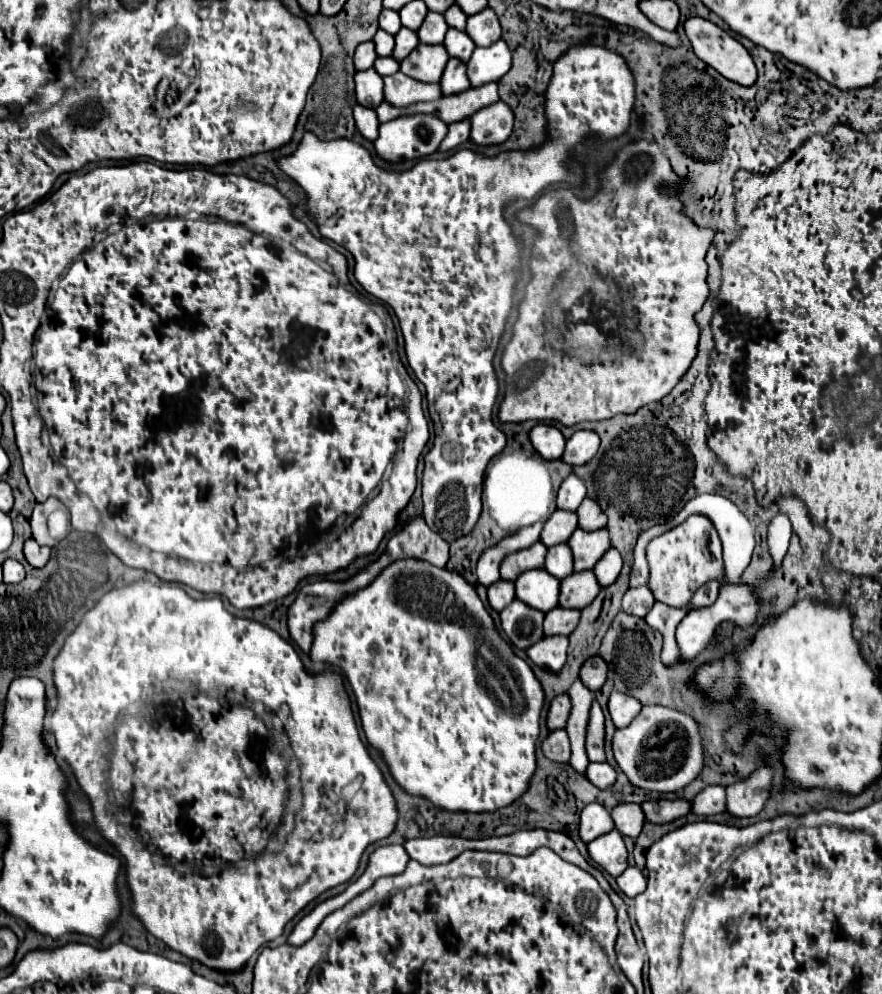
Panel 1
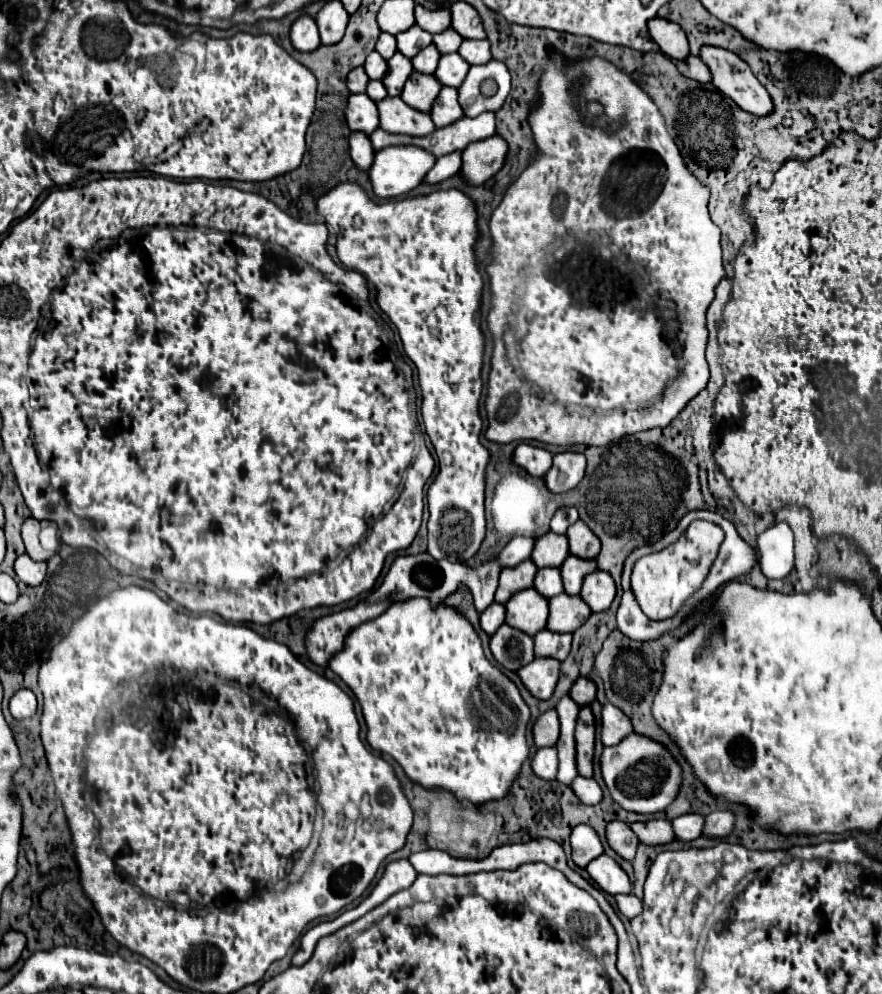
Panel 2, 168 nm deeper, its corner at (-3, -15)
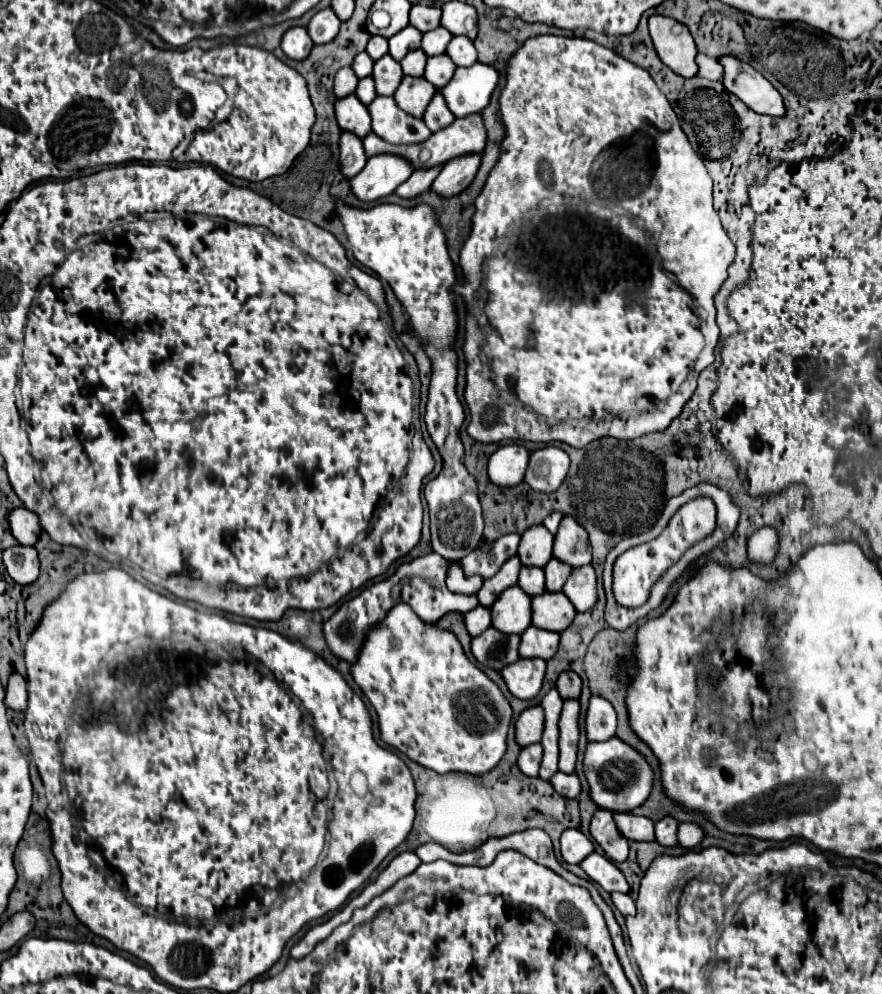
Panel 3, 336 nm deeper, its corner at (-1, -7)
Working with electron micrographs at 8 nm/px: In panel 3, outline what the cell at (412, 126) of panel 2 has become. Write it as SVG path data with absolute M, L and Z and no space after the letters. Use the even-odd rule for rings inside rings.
M374 98L368 112L372 116L372 132L390 144L422 144L432 136L424 120L402 112L394 98Z

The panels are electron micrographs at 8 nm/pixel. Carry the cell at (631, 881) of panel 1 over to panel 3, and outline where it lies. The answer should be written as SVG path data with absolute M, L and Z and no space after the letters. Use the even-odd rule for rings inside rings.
M612 894L612 902L614 906L620 910L622 916L634 916L636 914L636 906L634 906L634 900L628 896L628 894Z

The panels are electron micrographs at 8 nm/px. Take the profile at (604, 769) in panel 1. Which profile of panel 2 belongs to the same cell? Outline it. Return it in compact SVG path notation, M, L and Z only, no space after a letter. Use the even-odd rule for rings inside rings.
M578 776L578 780L574 780L572 788L574 788L576 796L582 800L582 804L598 804L602 800L602 794L604 794L594 778Z

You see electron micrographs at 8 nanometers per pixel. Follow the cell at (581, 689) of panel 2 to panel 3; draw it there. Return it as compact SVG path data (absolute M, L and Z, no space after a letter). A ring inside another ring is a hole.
M562 672L556 680L556 690L560 692L560 696L564 700L568 698L578 698L580 696L580 688L582 688L582 680L576 672Z

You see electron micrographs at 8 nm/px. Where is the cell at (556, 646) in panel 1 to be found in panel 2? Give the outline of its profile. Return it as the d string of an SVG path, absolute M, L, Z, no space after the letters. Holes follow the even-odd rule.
M534 658L518 670L518 676L532 692L532 696L548 700L560 678L560 662L556 658Z

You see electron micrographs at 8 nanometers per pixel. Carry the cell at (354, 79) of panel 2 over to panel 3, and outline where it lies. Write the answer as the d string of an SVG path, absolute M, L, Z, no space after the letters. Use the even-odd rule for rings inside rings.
M350 66L340 68L336 72L336 76L334 76L334 96L336 98L344 98L344 96L352 94L356 90L356 84L358 84L358 78L352 72L352 68Z

